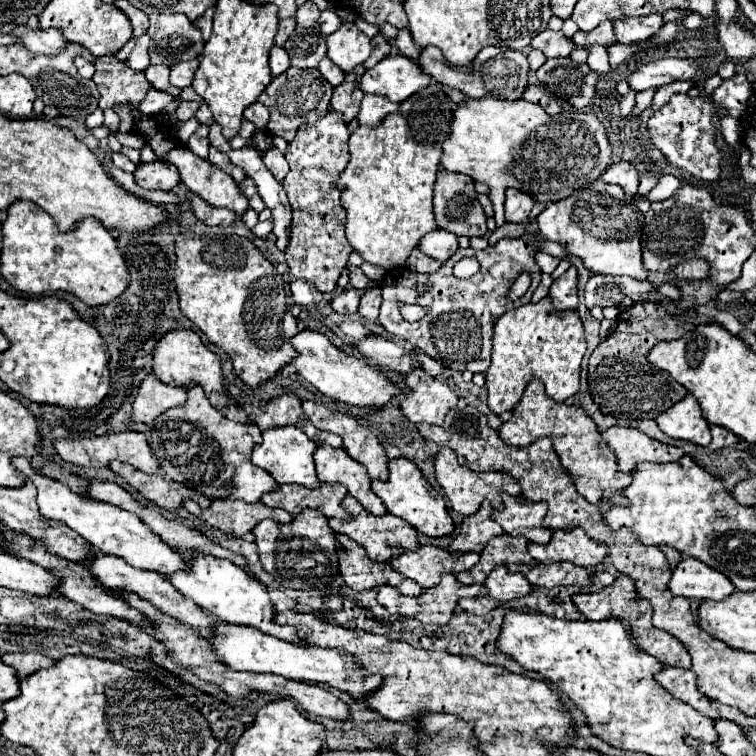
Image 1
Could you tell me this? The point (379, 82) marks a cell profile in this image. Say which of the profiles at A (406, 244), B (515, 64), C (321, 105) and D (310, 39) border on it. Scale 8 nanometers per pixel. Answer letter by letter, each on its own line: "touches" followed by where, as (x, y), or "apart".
A: touches (415, 92)
B: touches (424, 71)
C: apart
D: apart

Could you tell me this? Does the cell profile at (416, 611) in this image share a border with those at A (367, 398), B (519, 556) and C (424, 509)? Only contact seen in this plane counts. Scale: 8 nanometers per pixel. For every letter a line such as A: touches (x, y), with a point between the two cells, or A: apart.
A: apart
B: touches (457, 580)
C: apart

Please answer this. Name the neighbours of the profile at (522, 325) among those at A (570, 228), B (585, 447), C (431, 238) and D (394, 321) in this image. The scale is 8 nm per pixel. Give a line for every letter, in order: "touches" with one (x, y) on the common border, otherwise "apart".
A: apart
B: touches (544, 390)
C: apart
D: touches (493, 330)

